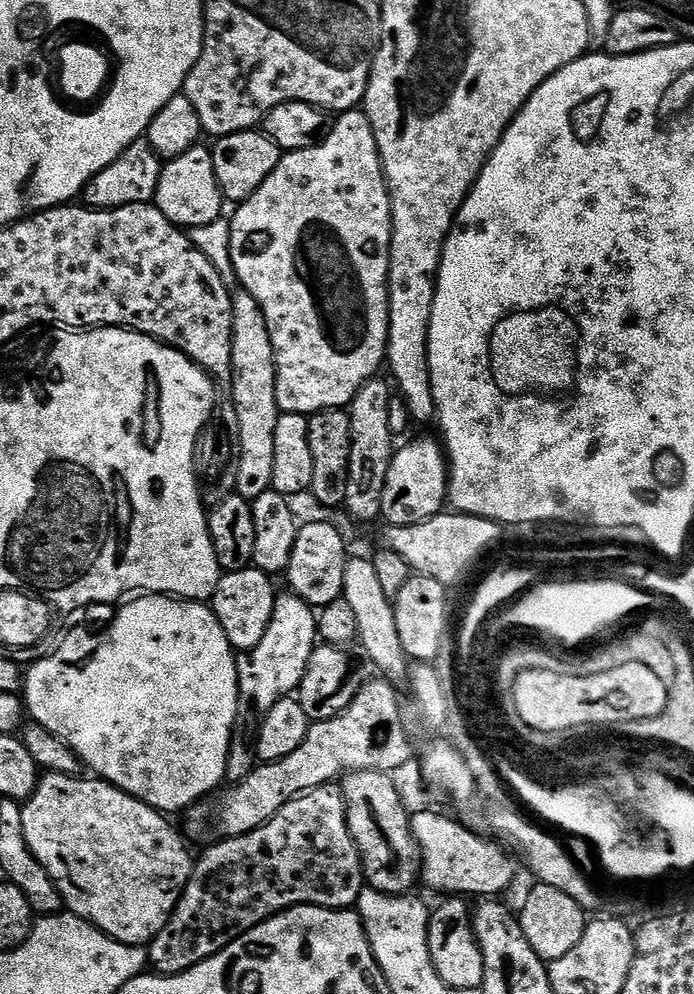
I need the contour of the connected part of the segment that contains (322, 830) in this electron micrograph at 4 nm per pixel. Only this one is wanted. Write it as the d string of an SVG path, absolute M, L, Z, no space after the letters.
M335 783L324 784L282 806L275 818L258 826L258 830L238 838L221 839L219 843L198 856L172 917L147 945L148 963L159 975L177 976L198 966L206 958L217 956L244 932L287 908L312 904L315 908L351 909L366 887L360 852L346 822L344 798Z

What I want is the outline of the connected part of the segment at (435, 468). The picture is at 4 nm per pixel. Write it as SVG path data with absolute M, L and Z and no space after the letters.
M420 436L405 448L395 449L383 487L380 515L385 525L409 528L427 520L433 520L445 511L448 498L448 461L441 441Z

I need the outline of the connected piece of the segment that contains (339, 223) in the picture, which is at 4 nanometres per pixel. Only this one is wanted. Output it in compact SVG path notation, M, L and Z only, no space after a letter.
M360 110L339 113L335 117L330 134L323 142L310 146L306 150L283 153L278 166L274 166L270 178L266 178L266 182L262 182L262 186L258 186L258 190L254 190L251 198L243 201L239 206L241 208L233 216L230 216L230 258L234 262L239 287L252 295L258 302L258 306L262 306L262 314L266 318L266 326L270 330L270 342L274 346L274 354L276 355L276 397L281 413L293 412L299 416L309 417L313 412L322 412L326 408L347 409L352 399L358 394L359 388L379 373L376 371L382 368L388 354L388 267L390 266L390 246L392 245L392 198L388 190L388 181L384 178L384 167L380 161L380 151L376 145L374 130L370 126L367 116Z

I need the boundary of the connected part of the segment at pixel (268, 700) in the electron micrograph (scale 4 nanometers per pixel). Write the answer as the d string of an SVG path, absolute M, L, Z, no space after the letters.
M291 590L281 591L274 602L270 626L266 626L266 634L262 634L262 642L258 642L251 652L237 655L240 714L234 722L232 749L226 758L226 780L229 785L240 784L256 769L256 735L266 714L299 689L310 666L310 658L318 646L317 619L317 613L305 600L298 598Z

